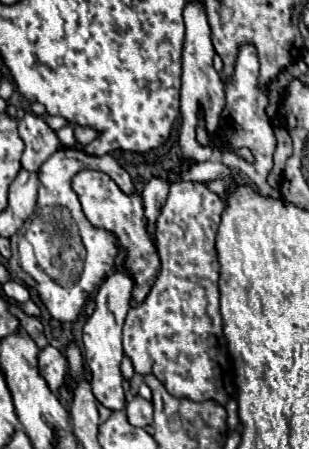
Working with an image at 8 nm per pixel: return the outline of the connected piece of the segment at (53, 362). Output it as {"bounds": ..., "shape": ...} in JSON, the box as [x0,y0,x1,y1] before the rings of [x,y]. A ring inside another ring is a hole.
{"bounds":[38,345,70,393],"shape":[[[50,345],[40,351],[40,355],[38,355],[38,367],[40,367],[40,371],[42,371],[48,387],[54,393],[70,377],[70,365],[68,365],[66,355],[60,349],[50,347]]]}

